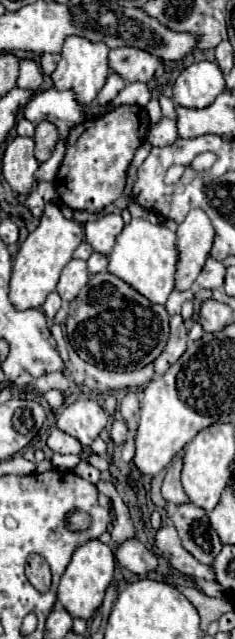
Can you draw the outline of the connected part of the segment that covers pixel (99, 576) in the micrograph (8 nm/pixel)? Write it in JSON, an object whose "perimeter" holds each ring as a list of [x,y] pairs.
{"perimeter":[[[91,540],[83,546],[79,546],[65,570],[65,574],[61,576],[59,588],[57,588],[57,602],[73,616],[73,618],[81,618],[81,620],[89,620],[97,608],[103,602],[103,596],[109,588],[109,584],[113,582],[113,572],[115,572],[115,556],[111,552],[111,548],[99,540]]]}

